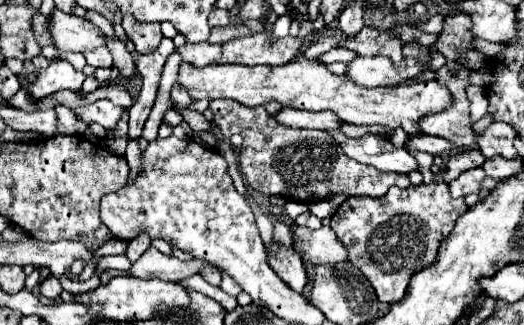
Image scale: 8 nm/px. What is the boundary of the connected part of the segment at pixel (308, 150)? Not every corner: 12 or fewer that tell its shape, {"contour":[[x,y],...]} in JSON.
{"contour":[[211,100],[261,194],[311,202],[381,198],[407,174],[331,154],[323,130],[283,126],[263,106]]}

